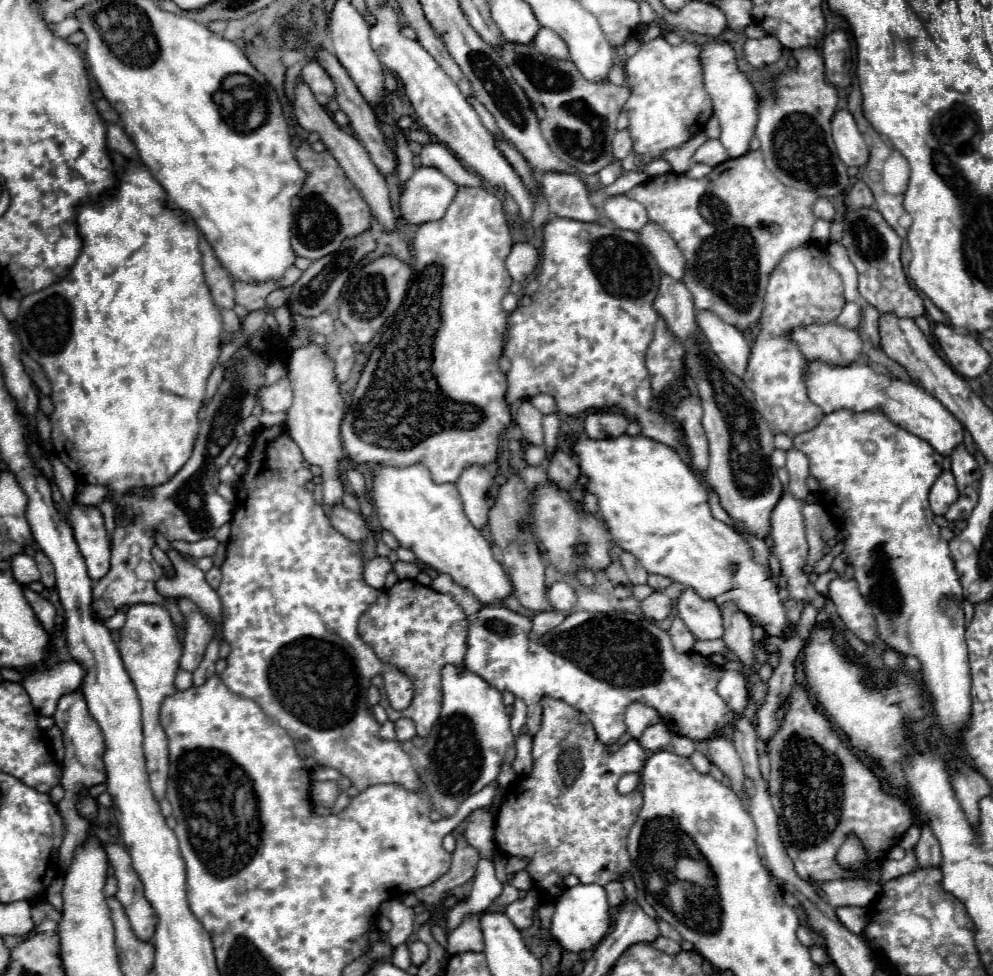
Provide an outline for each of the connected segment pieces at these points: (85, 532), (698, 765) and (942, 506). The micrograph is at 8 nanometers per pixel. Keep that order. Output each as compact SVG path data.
M72 504L68 510L68 522L74 528L74 538L86 560L88 576L94 582L104 578L110 570L110 546L100 510L94 506Z
M694 752L694 754L690 756L690 762L692 762L692 766L694 766L700 774L708 774L708 772L710 772L710 760L708 760L702 752Z
M942 472L930 490L932 512L936 516L944 516L956 498L958 498L958 488L952 472Z

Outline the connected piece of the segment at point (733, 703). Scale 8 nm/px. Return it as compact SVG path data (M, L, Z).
M726 670L722 680L718 682L718 694L730 706L734 714L742 714L750 702L746 678L738 670Z

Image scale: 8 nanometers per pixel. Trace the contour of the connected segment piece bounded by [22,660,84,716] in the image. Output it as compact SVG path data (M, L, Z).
M76 660L60 662L54 668L34 670L24 674L22 686L26 688L28 696L32 696L34 708L42 716L52 716L56 710L58 700L64 694L76 692L84 680L84 668Z

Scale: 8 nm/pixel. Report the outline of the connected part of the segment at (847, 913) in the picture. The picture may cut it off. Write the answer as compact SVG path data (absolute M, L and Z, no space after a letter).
M836 908L836 916L838 920L854 934L862 936L866 924L868 924L868 916L864 908Z

